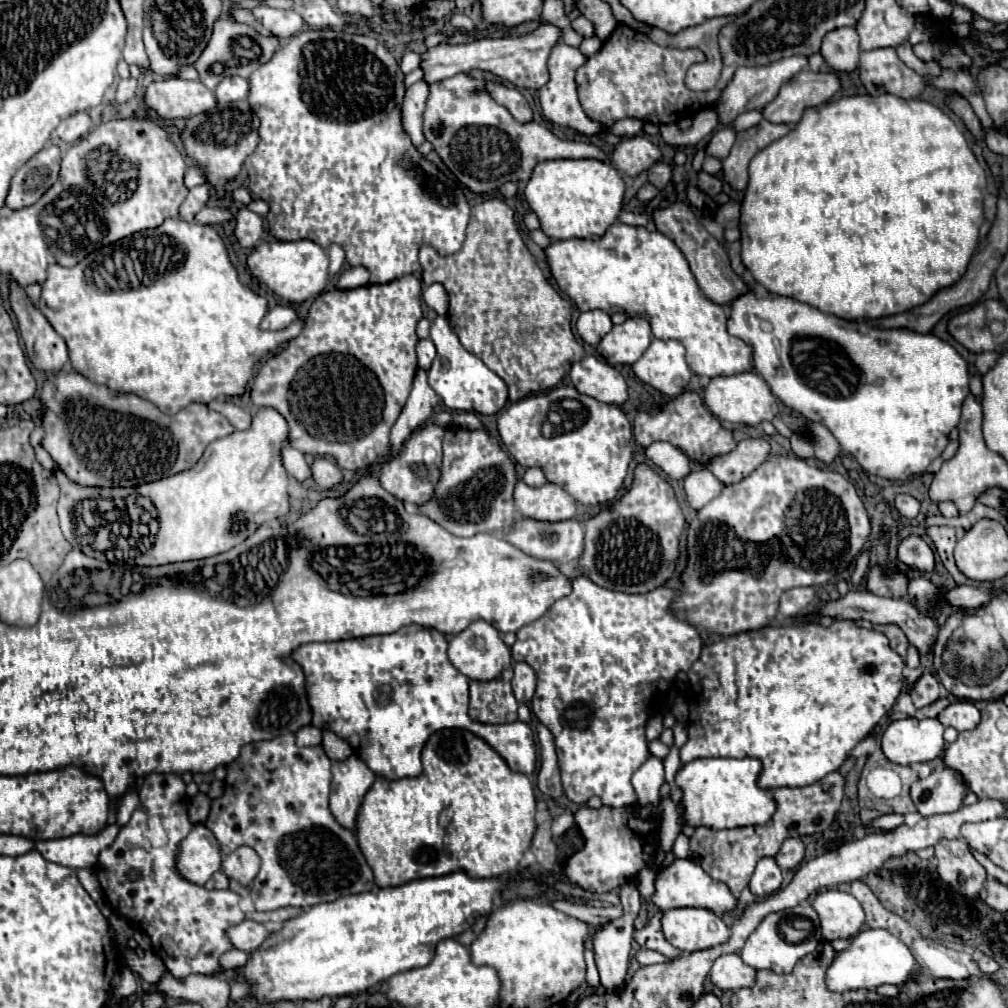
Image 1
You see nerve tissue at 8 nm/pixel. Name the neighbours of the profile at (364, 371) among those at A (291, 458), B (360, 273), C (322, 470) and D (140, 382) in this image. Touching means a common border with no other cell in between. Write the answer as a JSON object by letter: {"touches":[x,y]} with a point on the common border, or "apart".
{"A":{"touches":[297,450]},"B":{"touches":[350,288]},"C":{"touches":[332,459]},"D":{"touches":[272,354]}}

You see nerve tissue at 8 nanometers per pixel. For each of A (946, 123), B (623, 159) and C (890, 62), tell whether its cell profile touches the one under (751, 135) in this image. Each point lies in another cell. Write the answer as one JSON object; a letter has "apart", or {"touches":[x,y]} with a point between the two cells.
{"A":{"touches":[758,152]},"B":"apart","C":"apart"}

